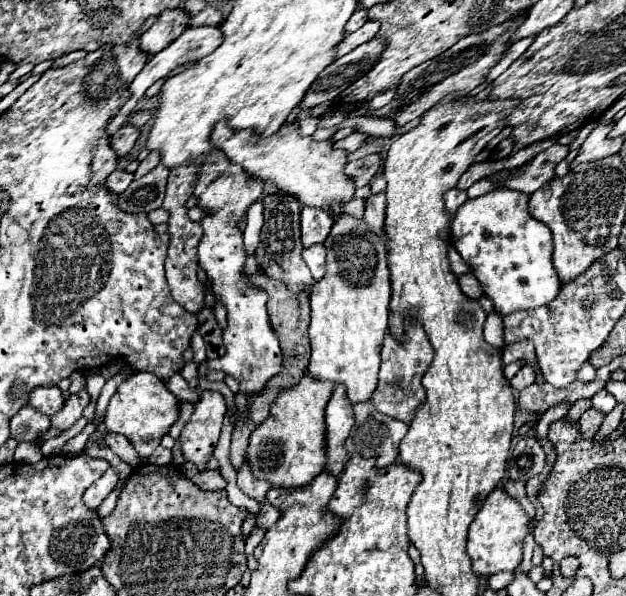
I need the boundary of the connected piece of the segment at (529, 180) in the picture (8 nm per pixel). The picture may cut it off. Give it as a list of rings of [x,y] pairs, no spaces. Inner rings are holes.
[[[553,144],[551,148],[547,148],[545,152],[535,156],[525,168],[515,170],[515,174],[507,176],[505,180],[483,178],[483,180],[475,182],[467,190],[467,196],[477,198],[481,194],[487,194],[493,188],[511,188],[511,190],[519,190],[525,194],[533,194],[535,190],[539,190],[543,184],[547,184],[555,176],[557,162],[561,162],[567,154],[569,154],[569,146]]]

